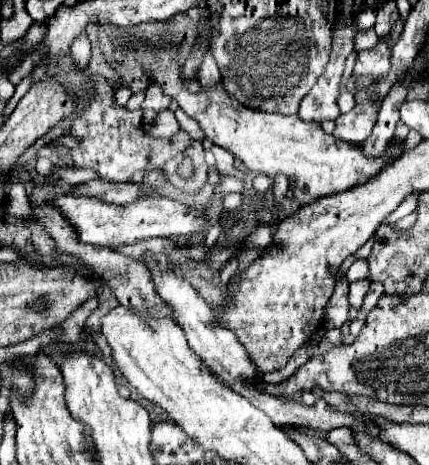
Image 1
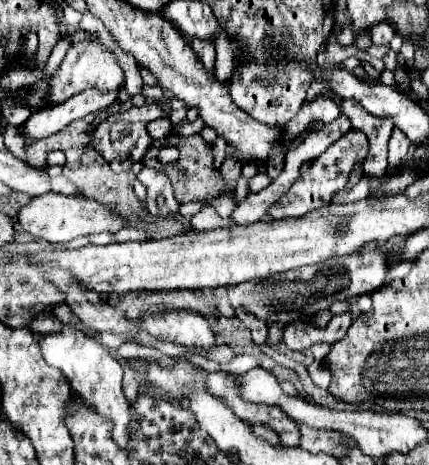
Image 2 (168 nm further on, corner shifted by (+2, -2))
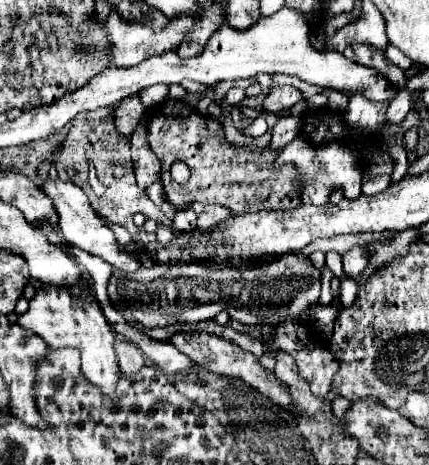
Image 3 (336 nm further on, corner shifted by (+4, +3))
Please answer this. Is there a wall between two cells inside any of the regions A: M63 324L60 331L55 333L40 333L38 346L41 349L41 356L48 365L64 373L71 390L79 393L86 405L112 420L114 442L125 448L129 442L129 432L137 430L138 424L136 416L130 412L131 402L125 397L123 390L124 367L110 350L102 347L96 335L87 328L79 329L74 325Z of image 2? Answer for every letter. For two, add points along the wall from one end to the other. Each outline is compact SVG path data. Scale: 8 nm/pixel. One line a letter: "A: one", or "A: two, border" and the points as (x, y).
A: one

